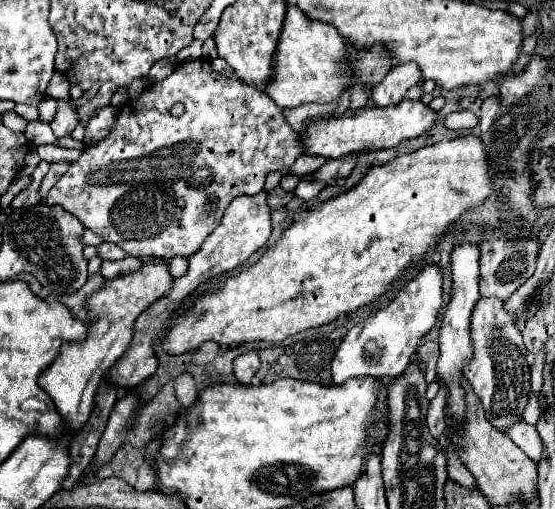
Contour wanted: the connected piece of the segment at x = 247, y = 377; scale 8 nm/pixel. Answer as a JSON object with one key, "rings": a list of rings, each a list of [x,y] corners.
{"rings":[[[256,352],[240,354],[234,360],[234,374],[242,384],[248,384],[254,378],[254,374],[258,372],[258,368],[260,368],[260,358]]]}

